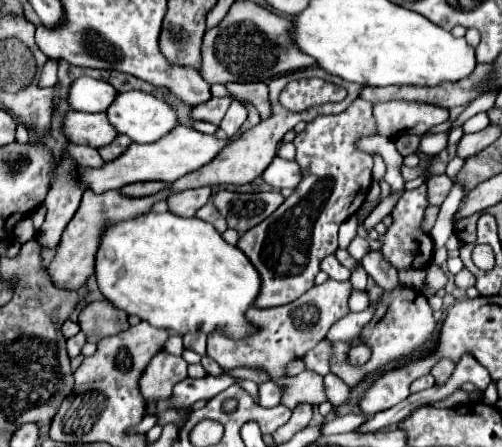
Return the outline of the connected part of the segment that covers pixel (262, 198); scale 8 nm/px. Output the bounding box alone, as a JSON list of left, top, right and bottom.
[212,191,284,235]

